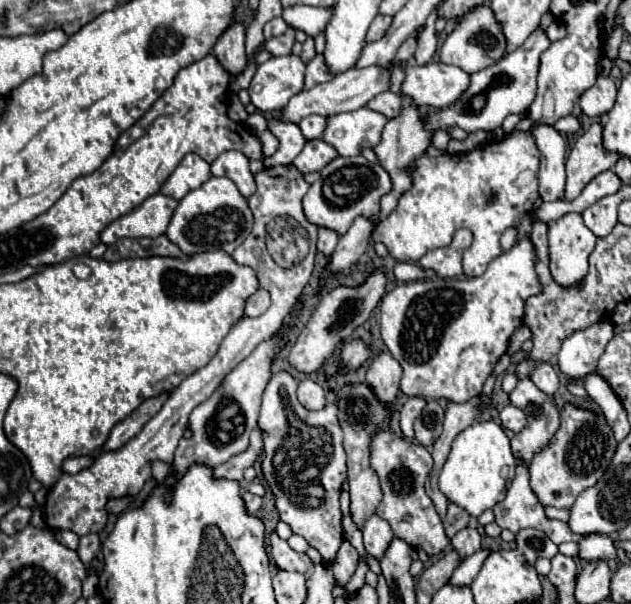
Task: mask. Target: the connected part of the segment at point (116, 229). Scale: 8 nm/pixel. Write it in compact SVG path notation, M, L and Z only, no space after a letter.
M154 194L130 214L108 224L106 230L100 234L100 242L110 246L118 238L124 238L124 236L156 238L166 232L176 206L178 206L178 200L174 200L172 196Z

